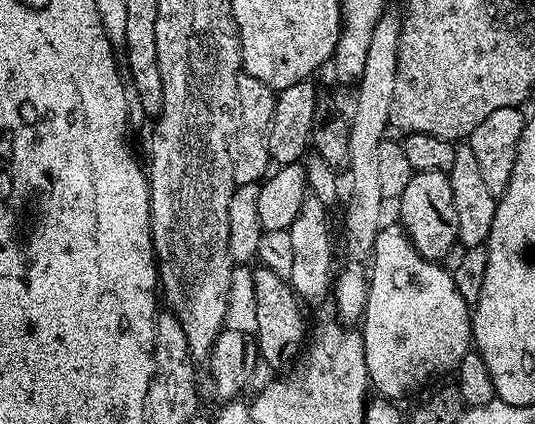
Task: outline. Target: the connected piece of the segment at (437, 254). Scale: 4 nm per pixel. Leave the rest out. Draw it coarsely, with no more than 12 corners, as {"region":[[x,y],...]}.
{"region":[[412,172],[398,224],[422,257],[442,262],[459,240],[453,187]]}

